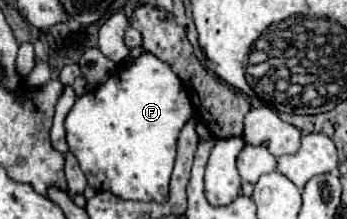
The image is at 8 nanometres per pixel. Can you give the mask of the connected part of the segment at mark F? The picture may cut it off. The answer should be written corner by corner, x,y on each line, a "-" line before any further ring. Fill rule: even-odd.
145,52
133,62
119,64
117,70
103,82
99,88
93,88
79,96
65,118
67,144
73,156
79,160
81,170
87,178
87,184
95,190
109,190
111,194
123,200
141,200
141,202
167,202
169,198
169,178
177,152
177,138
183,126
195,120
197,134
201,140
209,140
209,130
199,120
193,110
193,104
179,80
179,76
171,70
169,64
159,60
155,54

